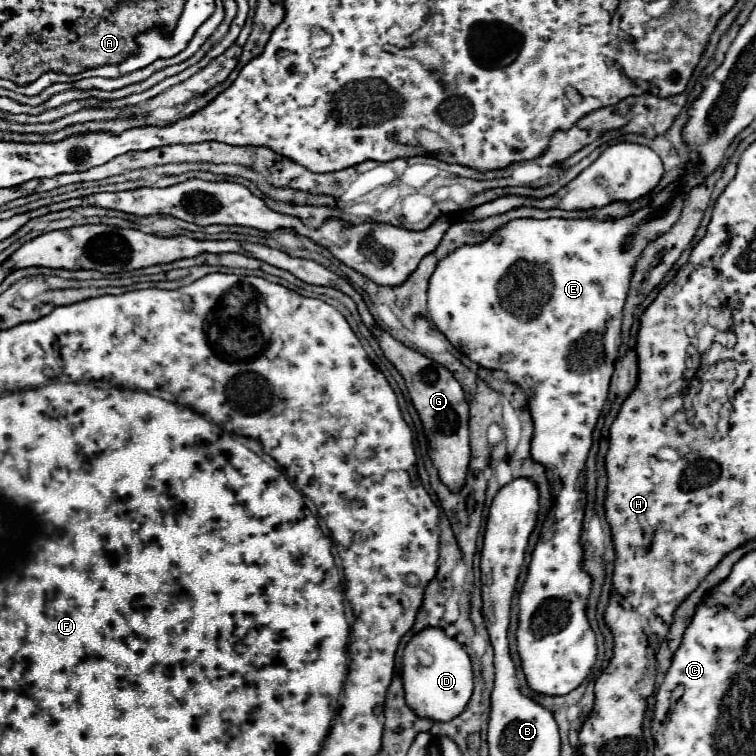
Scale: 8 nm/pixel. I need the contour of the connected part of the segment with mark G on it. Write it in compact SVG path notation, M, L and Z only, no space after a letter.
M377 330L373 332L377 336L377 342L385 354L385 358L399 370L399 374L403 376L411 402L419 414L419 418L423 420L423 428L427 434L427 442L429 442L429 458L433 462L433 466L439 472L441 482L453 492L461 492L461 488L465 486L465 476L467 476L467 468L469 468L469 460L471 460L471 450L469 450L469 404L465 402L463 396L463 388L459 386L459 382L453 378L453 374L443 368L441 364L429 360L427 356L407 348L405 344L401 344L399 340L395 340L391 334Z

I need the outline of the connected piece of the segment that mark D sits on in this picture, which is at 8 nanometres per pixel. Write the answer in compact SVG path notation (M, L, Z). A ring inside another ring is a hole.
M427 628L415 634L403 654L403 688L405 702L417 716L437 722L449 722L457 718L465 710L473 692L473 670L469 654L461 644L457 644L455 638L445 636L441 628ZM417 648L423 648L433 656L431 666L423 666L417 660Z

